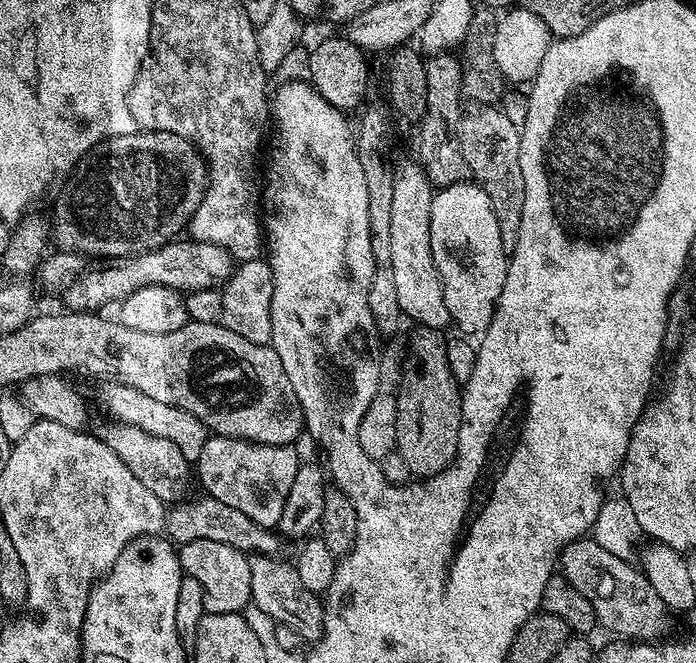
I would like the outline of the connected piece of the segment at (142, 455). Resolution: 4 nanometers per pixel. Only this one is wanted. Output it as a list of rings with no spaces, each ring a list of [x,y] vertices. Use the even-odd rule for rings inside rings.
[[[107,422],[98,429],[100,439],[110,446],[116,454],[125,460],[142,478],[142,482],[150,489],[155,496],[166,504],[172,504],[182,500],[186,495],[186,488],[190,480],[191,461],[185,458],[182,450],[166,437],[152,436],[146,430],[138,426],[130,426],[123,422]]]

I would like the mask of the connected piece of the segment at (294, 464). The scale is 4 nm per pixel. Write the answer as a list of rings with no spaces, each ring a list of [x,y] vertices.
[[[209,435],[198,459],[200,484],[204,487],[201,489],[207,495],[218,498],[218,502],[226,502],[226,506],[242,510],[242,514],[264,528],[275,529],[282,518],[282,506],[286,506],[286,494],[290,494],[290,486],[294,486],[294,474],[298,474],[302,463],[302,457],[294,449],[286,444],[259,444],[256,440],[243,440],[239,436]]]

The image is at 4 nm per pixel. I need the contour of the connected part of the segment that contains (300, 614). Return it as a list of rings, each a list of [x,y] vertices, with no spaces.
[[[256,554],[250,559],[251,603],[275,620],[277,625],[289,628],[307,642],[315,642],[324,632],[324,601],[319,595],[306,590],[302,578],[298,578],[295,563],[279,560],[276,554]]]

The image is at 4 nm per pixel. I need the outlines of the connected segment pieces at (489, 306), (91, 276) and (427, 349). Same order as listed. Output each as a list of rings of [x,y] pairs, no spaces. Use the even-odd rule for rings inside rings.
[[[461,182],[441,188],[433,195],[432,209],[430,210],[430,250],[434,254],[434,266],[438,270],[440,281],[444,287],[444,301],[448,307],[451,323],[453,325],[457,324],[461,328],[459,331],[464,334],[471,334],[470,332],[476,332],[475,334],[483,333],[488,323],[492,321],[496,303],[502,294],[502,286],[506,286],[506,274],[508,273],[508,261],[510,259],[509,253],[502,246],[502,234],[498,234],[498,218],[494,218],[494,206],[490,204],[490,198],[484,188],[481,188],[475,182]]]
[[[176,238],[155,252],[141,252],[123,258],[108,258],[97,268],[85,267],[80,275],[67,285],[64,300],[74,312],[96,312],[107,304],[121,302],[143,287],[170,287],[187,294],[203,288],[219,289],[228,283],[238,267],[238,261],[228,248],[214,242]]]
[[[421,327],[408,344],[408,365],[400,376],[400,389],[395,389],[397,402],[397,442],[398,453],[405,458],[411,475],[416,478],[435,476],[452,463],[456,456],[458,434],[462,426],[462,384],[451,372],[448,361],[448,346],[437,329]]]

